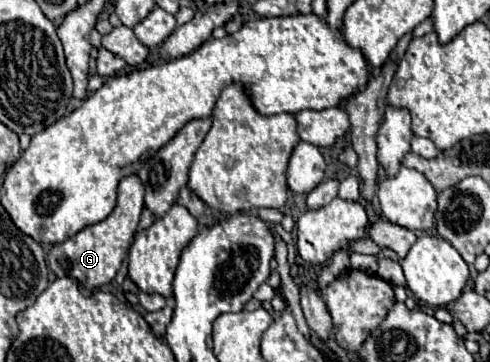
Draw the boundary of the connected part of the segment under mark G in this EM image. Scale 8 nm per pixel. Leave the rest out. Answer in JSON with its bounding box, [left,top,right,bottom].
[47,175,145,289]

